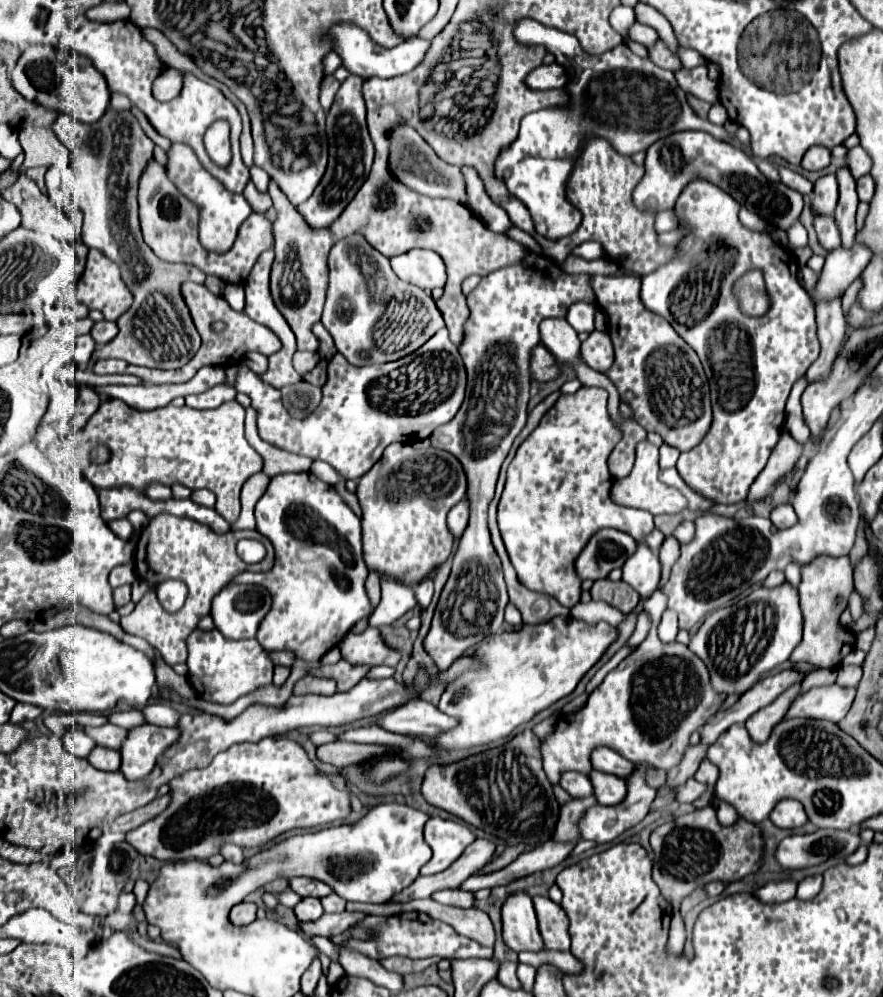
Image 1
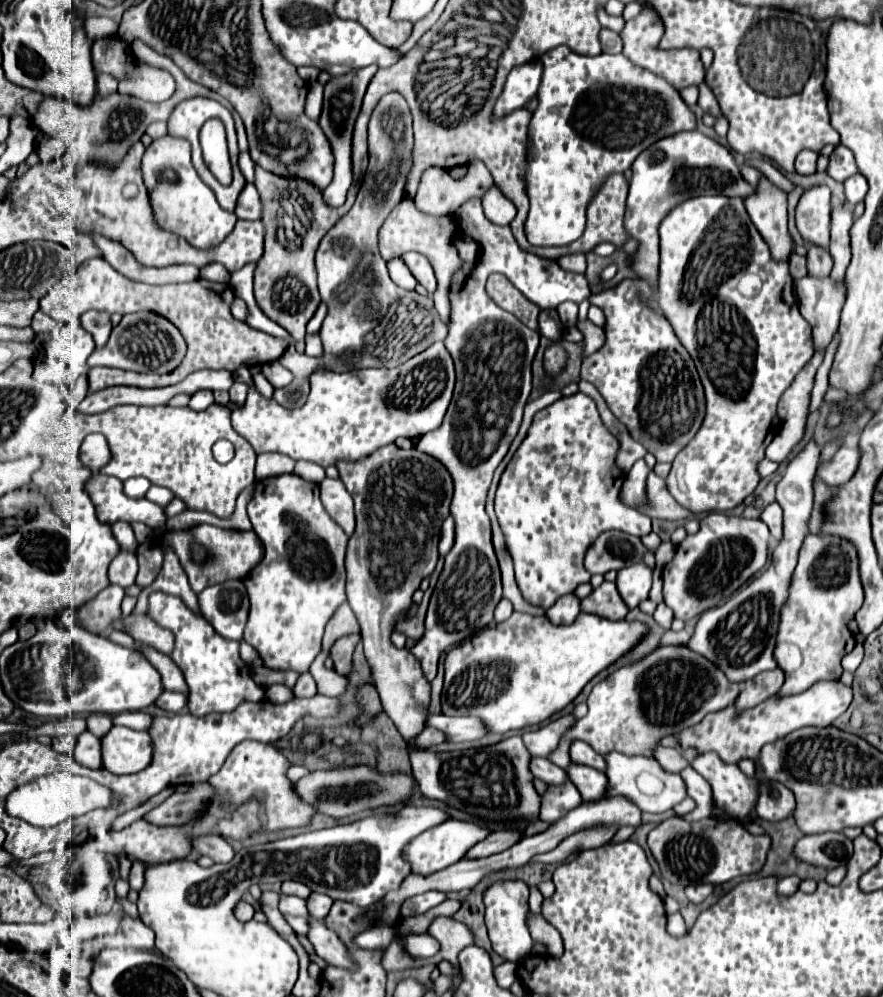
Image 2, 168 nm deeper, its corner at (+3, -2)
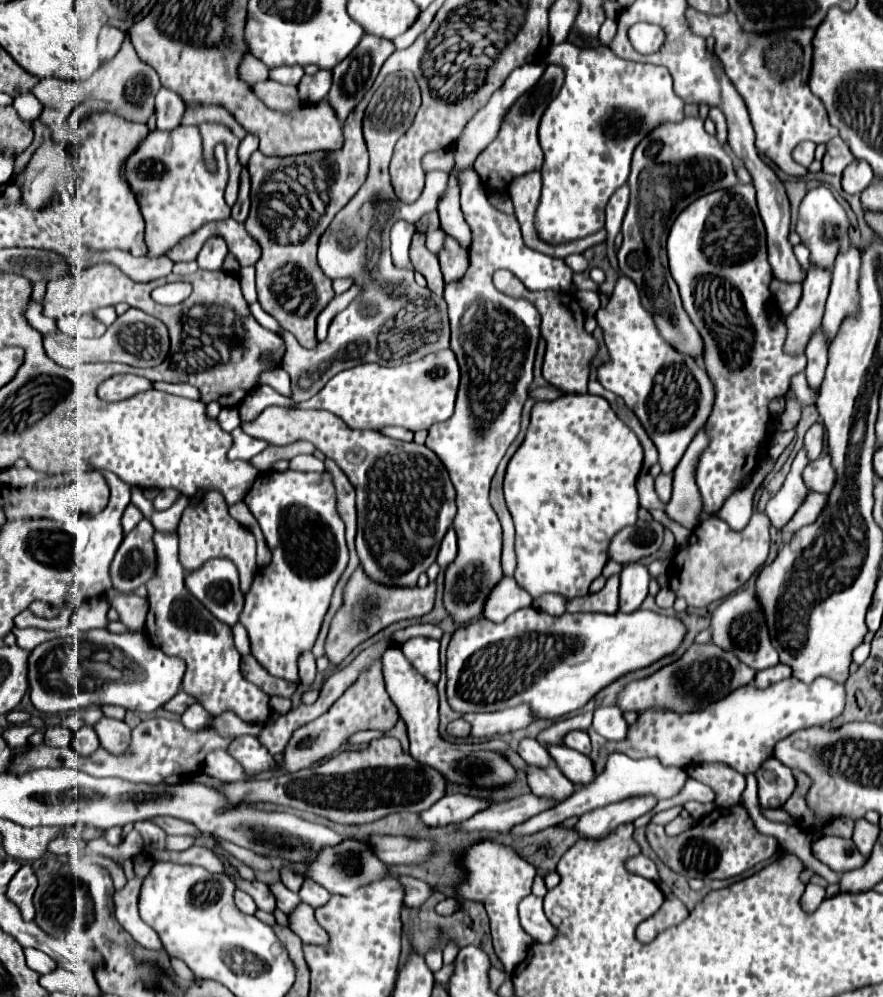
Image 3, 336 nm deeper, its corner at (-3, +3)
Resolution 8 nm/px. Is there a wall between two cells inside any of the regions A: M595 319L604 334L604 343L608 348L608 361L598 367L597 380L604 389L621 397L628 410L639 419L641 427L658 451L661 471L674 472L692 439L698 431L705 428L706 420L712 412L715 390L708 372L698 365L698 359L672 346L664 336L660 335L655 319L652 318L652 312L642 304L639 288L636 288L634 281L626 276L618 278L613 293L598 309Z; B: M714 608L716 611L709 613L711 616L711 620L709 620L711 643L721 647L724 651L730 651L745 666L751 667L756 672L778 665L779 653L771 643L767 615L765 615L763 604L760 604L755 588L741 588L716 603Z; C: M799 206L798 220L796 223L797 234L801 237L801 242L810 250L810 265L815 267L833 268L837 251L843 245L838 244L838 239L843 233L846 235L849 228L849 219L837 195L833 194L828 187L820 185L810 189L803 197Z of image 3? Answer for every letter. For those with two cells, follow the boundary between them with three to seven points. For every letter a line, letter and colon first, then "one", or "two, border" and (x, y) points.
A: one
B: one
C: one

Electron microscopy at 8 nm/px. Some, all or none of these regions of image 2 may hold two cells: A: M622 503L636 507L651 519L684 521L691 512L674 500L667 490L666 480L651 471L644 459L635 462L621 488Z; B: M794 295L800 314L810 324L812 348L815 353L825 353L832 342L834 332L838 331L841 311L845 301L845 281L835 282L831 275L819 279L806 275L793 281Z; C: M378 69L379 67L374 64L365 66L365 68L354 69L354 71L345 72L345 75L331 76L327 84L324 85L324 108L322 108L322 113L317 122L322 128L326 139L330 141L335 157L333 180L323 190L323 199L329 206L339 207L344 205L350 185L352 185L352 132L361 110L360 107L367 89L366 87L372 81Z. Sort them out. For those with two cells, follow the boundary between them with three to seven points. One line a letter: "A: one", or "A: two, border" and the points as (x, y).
A: two, border (651, 471), (645, 477), (644, 499), (635, 506)
B: one
C: one

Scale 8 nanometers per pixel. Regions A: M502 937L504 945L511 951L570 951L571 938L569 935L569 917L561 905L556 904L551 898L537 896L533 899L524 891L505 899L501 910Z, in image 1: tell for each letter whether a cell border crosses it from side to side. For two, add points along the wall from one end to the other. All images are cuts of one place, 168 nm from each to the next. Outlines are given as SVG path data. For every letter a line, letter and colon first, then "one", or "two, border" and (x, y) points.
A: two, border (532, 899), (538, 921), (538, 930), (545, 949)

